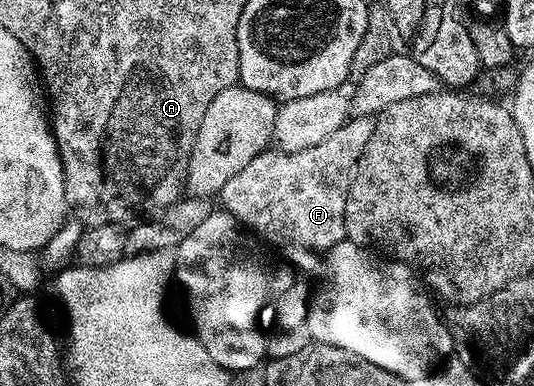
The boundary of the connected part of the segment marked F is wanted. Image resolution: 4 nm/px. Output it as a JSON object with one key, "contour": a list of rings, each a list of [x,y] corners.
{"contour":[[[362,119],[355,129],[344,127],[340,131],[332,131],[324,143],[316,143],[316,147],[304,147],[304,151],[284,153],[267,151],[262,153],[240,175],[232,175],[228,183],[224,183],[220,194],[221,208],[231,213],[239,225],[251,234],[263,237],[284,260],[298,269],[319,268],[320,262],[330,249],[347,240],[344,227],[344,203],[348,199],[348,187],[354,177],[354,168],[368,143],[374,130],[373,120]]]}

